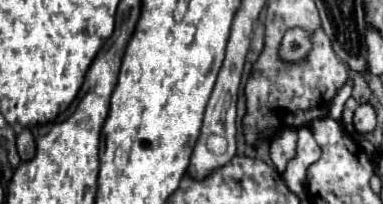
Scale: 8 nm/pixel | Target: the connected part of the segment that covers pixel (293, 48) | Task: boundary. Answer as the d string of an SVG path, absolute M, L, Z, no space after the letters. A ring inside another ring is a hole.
M293 28L285 34L285 38L281 42L281 48L279 48L279 54L287 62L299 62L307 56L309 48L311 48L309 34L301 28Z

